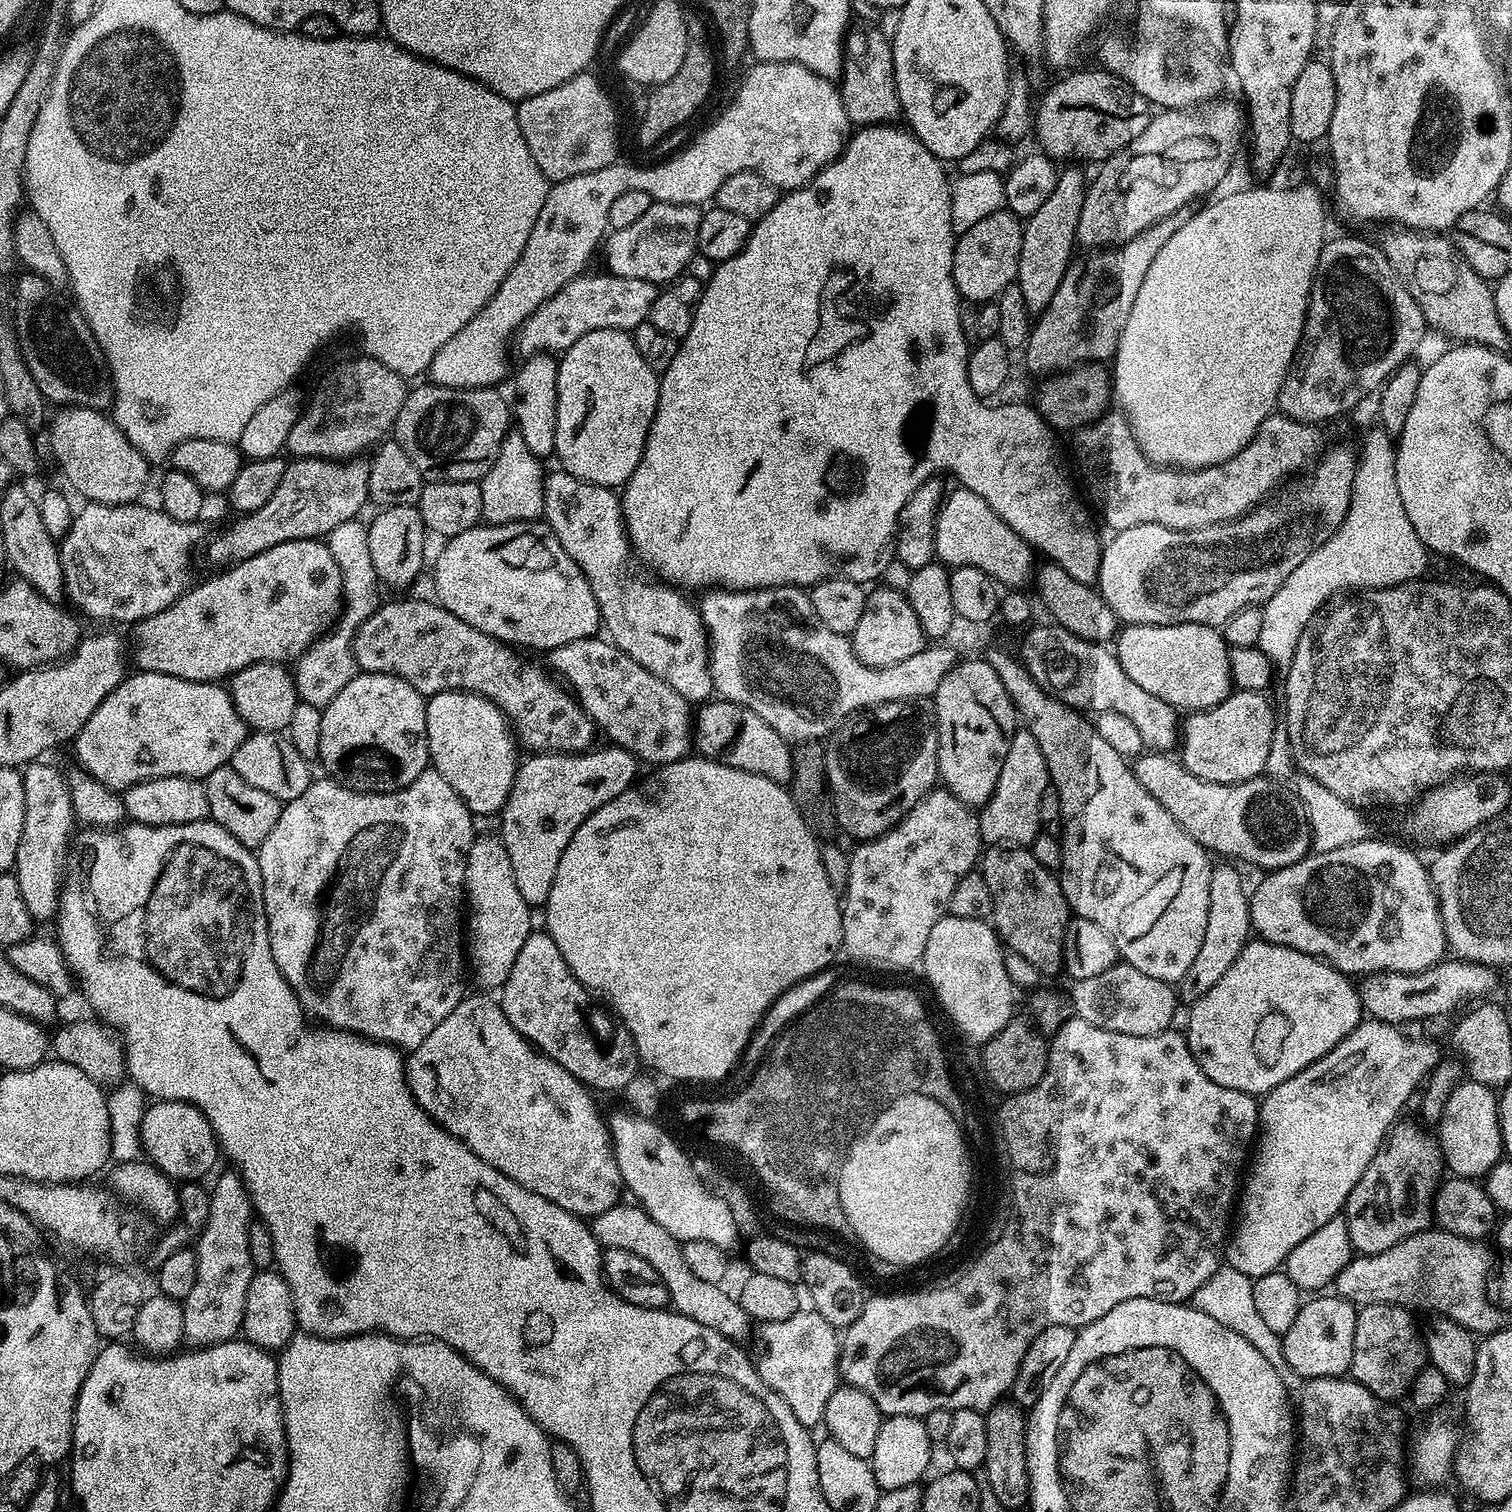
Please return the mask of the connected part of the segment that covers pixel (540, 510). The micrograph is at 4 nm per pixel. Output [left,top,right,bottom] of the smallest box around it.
[478,430,544,524]

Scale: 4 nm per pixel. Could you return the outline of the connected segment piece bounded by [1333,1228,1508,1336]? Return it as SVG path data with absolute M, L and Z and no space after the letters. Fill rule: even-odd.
M1431 1228L1406 1237L1382 1254L1353 1257L1338 1274L1333 1287L1337 1295L1360 1308L1366 1305L1396 1304L1409 1310L1428 1310L1433 1315L1450 1317L1475 1335L1485 1336L1505 1327L1508 1320L1504 1316L1505 1311L1497 1303L1491 1304L1487 1292L1484 1291L1484 1281L1490 1272L1490 1252L1484 1246L1479 1241Z

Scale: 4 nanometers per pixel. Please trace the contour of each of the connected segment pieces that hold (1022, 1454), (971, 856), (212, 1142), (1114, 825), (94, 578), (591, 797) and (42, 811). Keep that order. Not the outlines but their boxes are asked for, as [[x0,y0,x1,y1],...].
[[983,1402,1030,1510],[842,786,982,974],[140,1100,216,1182],[986,648,1214,985],[59,502,200,625],[498,747,637,906],[14,759,78,922]]

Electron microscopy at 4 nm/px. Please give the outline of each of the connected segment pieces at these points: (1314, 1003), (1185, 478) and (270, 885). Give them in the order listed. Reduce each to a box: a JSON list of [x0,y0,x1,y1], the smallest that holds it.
[[1186,938,1365,1097],[1072,410,1326,533],[256,766,474,1050]]

